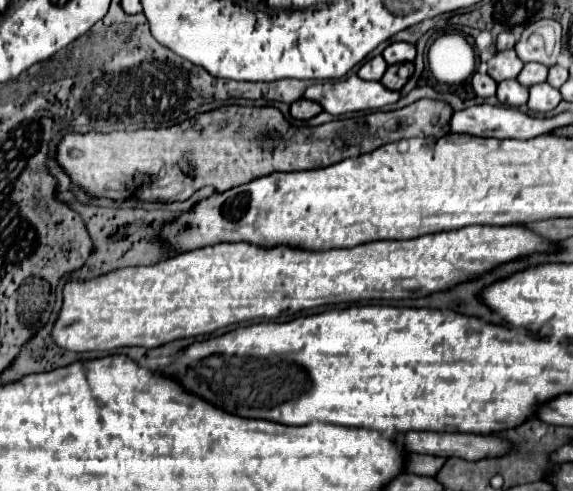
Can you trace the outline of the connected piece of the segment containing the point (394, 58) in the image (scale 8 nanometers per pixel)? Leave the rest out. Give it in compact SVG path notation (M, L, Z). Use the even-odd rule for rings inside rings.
M391 43L383 51L383 59L387 61L387 65L409 63L409 61L415 59L415 45L411 45L411 43Z

